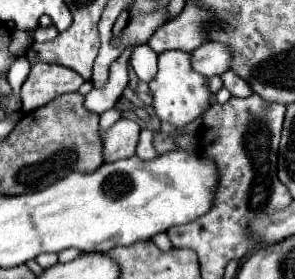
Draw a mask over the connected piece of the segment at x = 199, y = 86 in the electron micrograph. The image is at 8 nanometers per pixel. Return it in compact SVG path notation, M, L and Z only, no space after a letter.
M170 50L170 52L158 54L158 72L150 80L150 92L154 98L152 106L154 106L156 116L160 120L168 120L176 126L184 126L184 124L196 120L212 104L212 92L208 88L208 78L202 78L202 74L198 74L190 66L190 54L180 52L180 50Z

